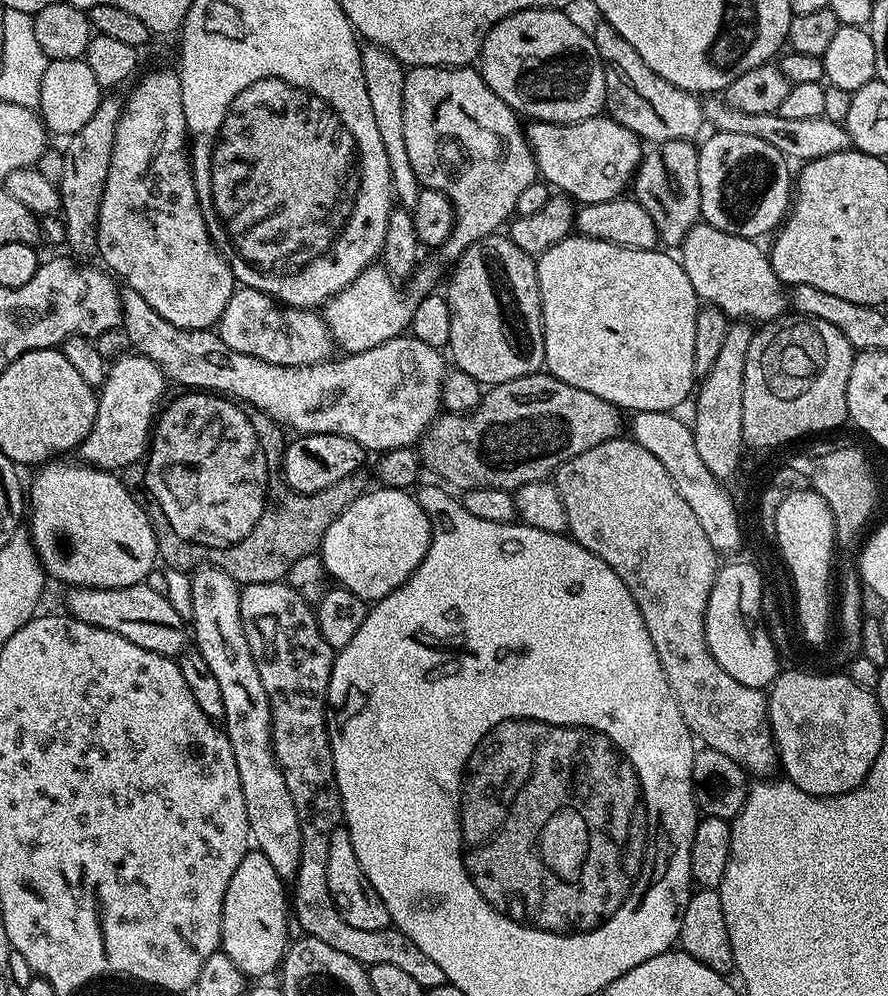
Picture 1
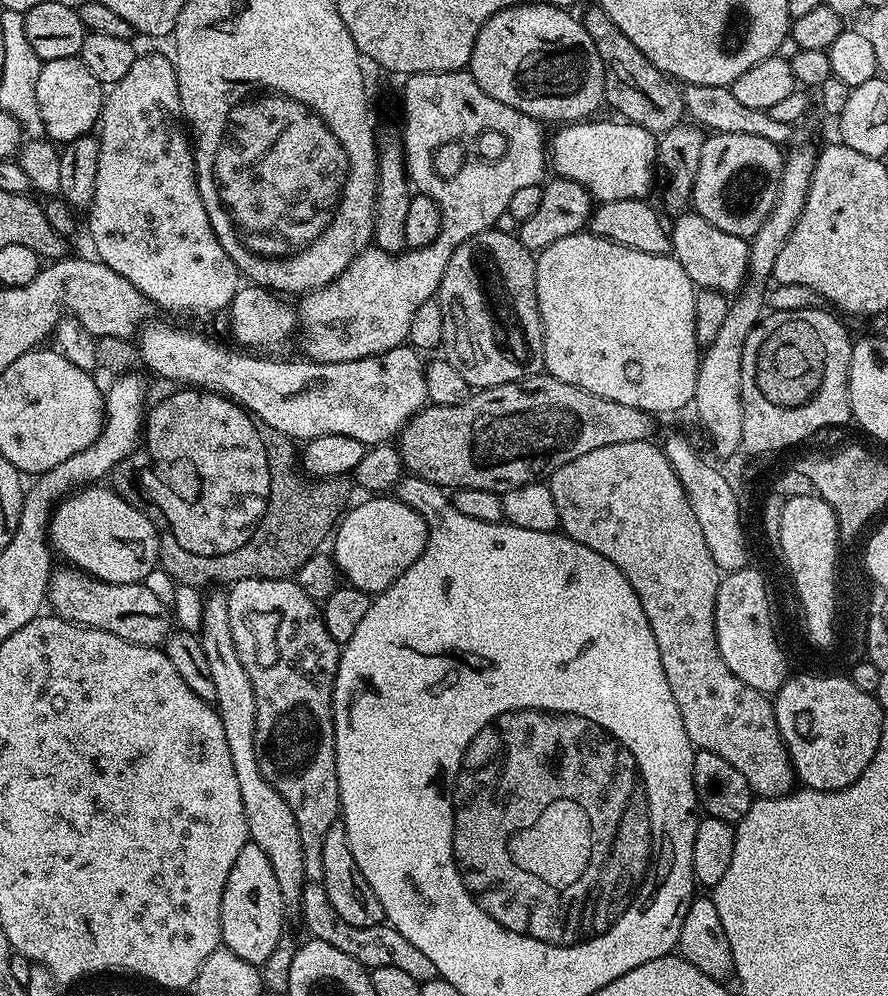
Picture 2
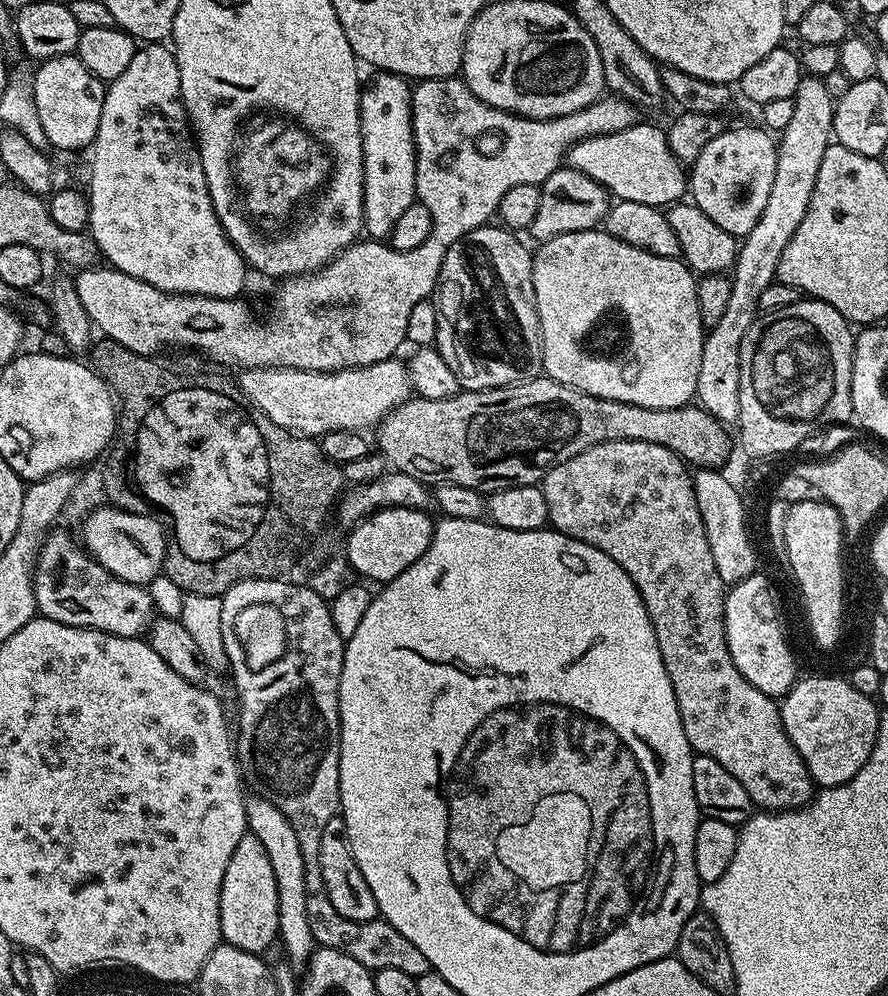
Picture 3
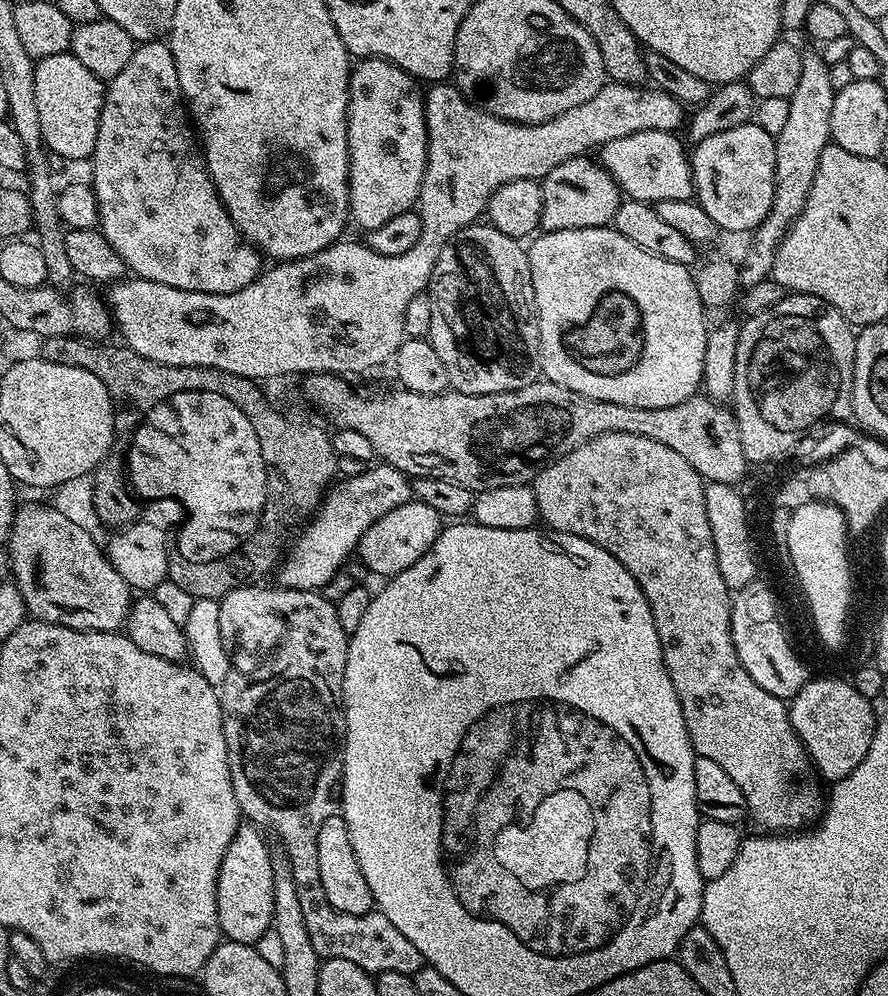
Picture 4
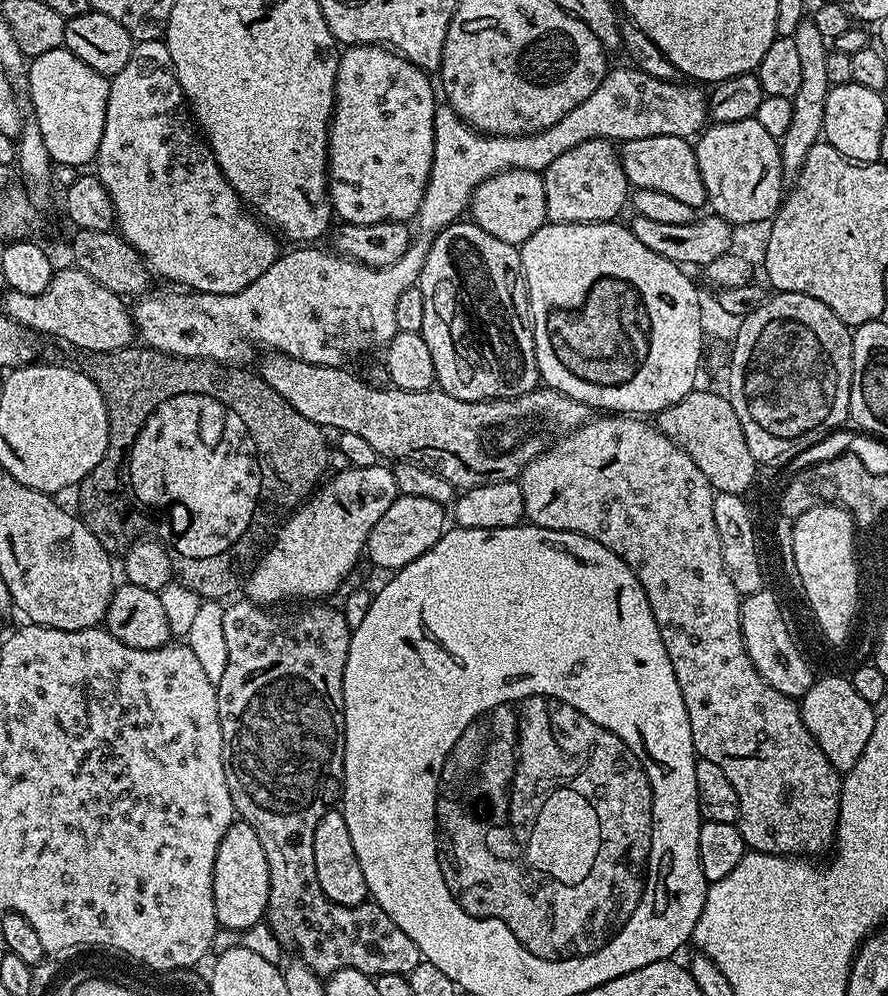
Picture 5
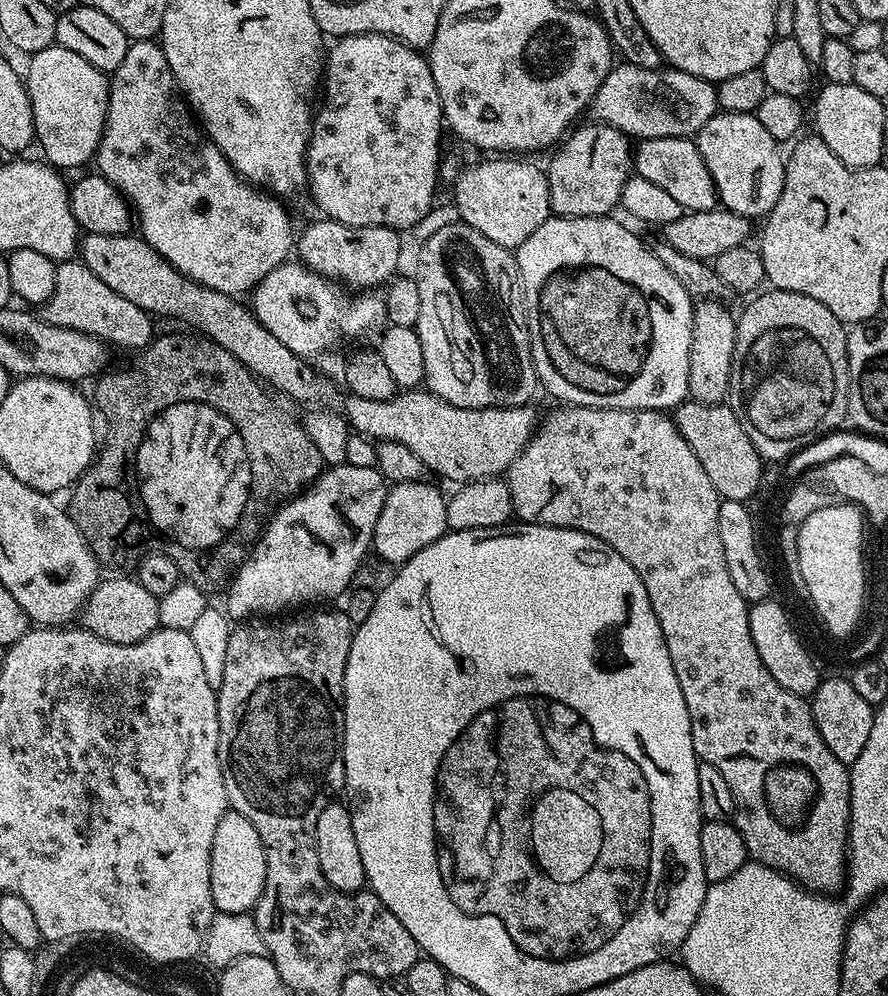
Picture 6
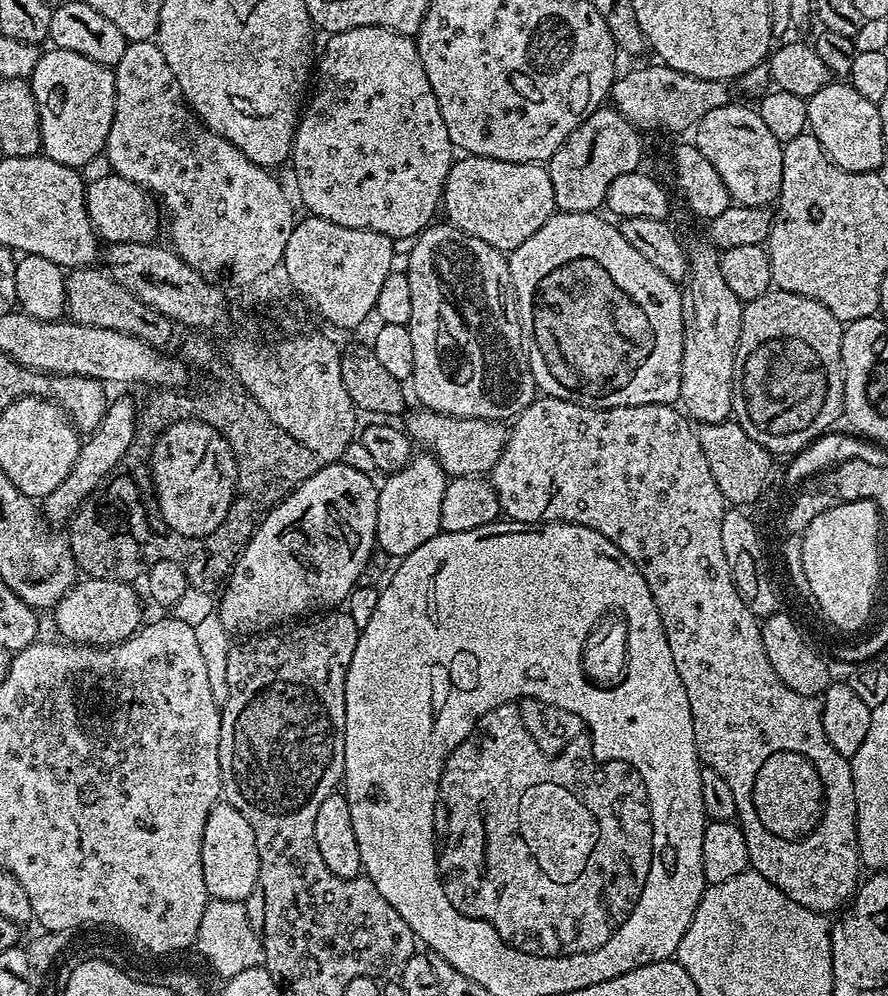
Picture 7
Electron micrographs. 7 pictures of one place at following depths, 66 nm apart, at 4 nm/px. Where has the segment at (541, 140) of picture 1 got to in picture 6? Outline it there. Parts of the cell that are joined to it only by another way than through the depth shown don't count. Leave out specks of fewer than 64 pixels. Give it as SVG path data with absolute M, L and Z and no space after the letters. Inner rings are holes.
M671 136L639 141L634 152L634 172L635 175L646 178L646 182L662 186L662 190L666 190L666 194L671 194L674 202L678 202L678 206L685 213L705 212L717 207L718 197L714 178L710 178L710 170L706 170L706 162L696 149L695 139Z

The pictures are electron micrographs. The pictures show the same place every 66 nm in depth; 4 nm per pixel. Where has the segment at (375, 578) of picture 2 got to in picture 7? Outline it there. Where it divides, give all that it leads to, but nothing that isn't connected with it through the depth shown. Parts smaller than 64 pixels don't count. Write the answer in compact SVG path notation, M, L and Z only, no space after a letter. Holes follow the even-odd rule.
M416 454L405 468L391 473L385 480L388 481L379 485L377 494L376 544L384 556L403 558L440 535L442 498L446 494L449 477L435 456Z

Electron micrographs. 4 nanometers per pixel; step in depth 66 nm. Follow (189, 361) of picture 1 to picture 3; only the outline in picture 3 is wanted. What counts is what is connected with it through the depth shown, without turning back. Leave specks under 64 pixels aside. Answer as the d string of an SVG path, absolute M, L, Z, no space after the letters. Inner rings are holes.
M400 358L337 372L311 372L293 368L250 368L241 371L239 376L238 392L247 403L257 408L262 414L266 414L270 422L282 426L287 432L313 438L319 438L334 430L363 433L368 430L364 428L375 429L380 421L385 420L399 404L405 404L413 395L412 383L408 377L408 365Z

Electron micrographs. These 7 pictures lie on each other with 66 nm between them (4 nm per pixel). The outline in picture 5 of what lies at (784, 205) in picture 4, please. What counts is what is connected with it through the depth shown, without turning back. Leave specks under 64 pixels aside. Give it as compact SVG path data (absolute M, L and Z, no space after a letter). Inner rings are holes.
M812 18L804 19L791 37L794 46L798 46L798 62L802 66L802 78L796 95L791 97L792 117L790 118L790 126L779 141L779 146L780 157L785 169L798 170L804 164L810 146L814 146L821 139L824 131L824 103L830 87L826 74L826 62L830 48L822 33L818 31L815 19Z

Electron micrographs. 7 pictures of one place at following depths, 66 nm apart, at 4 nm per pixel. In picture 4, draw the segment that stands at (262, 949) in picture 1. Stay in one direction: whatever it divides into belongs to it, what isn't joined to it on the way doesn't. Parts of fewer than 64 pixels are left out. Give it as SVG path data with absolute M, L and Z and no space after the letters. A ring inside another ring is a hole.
M241 823L234 838L230 838L230 846L226 846L226 854L218 870L216 901L220 930L227 939L239 944L255 945L256 940L272 928L274 870L272 852L263 835L265 833L257 825Z

